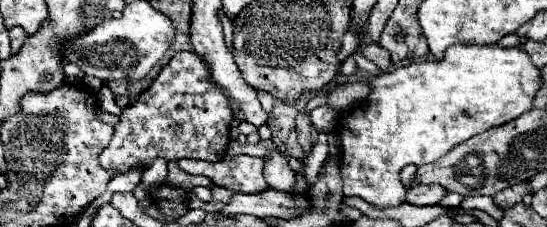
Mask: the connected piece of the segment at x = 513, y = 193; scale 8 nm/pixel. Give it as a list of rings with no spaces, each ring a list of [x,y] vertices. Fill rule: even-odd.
[[[526,182],[524,184],[518,184],[518,186],[512,186],[512,188],[506,188],[504,192],[498,192],[494,196],[494,204],[498,208],[512,208],[514,204],[518,204],[524,198],[524,194],[528,192],[526,188],[528,188]]]

